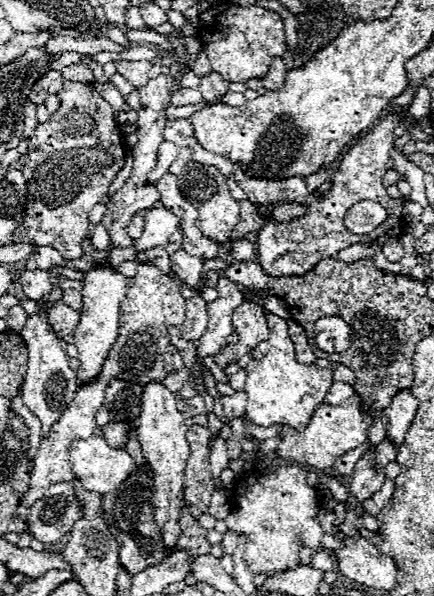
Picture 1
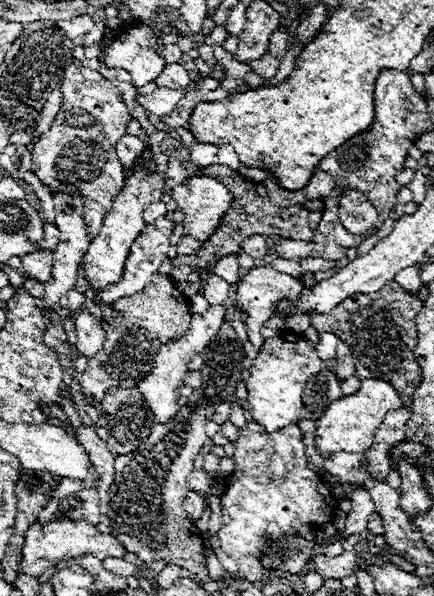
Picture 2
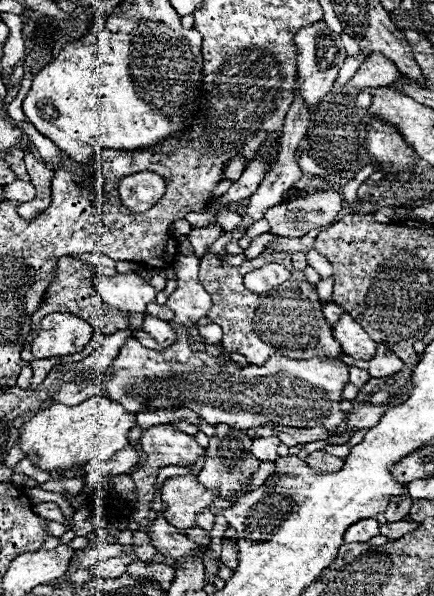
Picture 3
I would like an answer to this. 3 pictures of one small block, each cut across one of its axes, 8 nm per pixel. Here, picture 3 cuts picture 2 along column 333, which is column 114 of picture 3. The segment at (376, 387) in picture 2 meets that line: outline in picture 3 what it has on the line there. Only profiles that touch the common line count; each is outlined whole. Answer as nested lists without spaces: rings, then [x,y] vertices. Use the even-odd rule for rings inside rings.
[[[92,396],[90,400],[84,400],[78,406],[66,406],[66,404],[52,404],[50,408],[38,410],[30,420],[26,420],[18,428],[18,448],[30,456],[38,456],[38,470],[44,472],[60,472],[60,470],[72,470],[74,466],[88,464],[90,460],[108,460],[118,450],[122,450],[128,444],[128,432],[136,426],[136,414],[126,412],[120,404],[108,400],[106,396]]]

